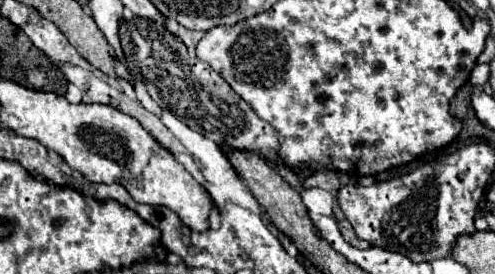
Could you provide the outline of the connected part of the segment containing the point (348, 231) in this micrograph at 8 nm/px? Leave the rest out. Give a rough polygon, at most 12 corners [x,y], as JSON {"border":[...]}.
{"border":[[337,201],[333,205],[333,215],[337,219],[339,231],[349,245],[357,249],[369,247],[359,241],[351,223],[343,217]]}

